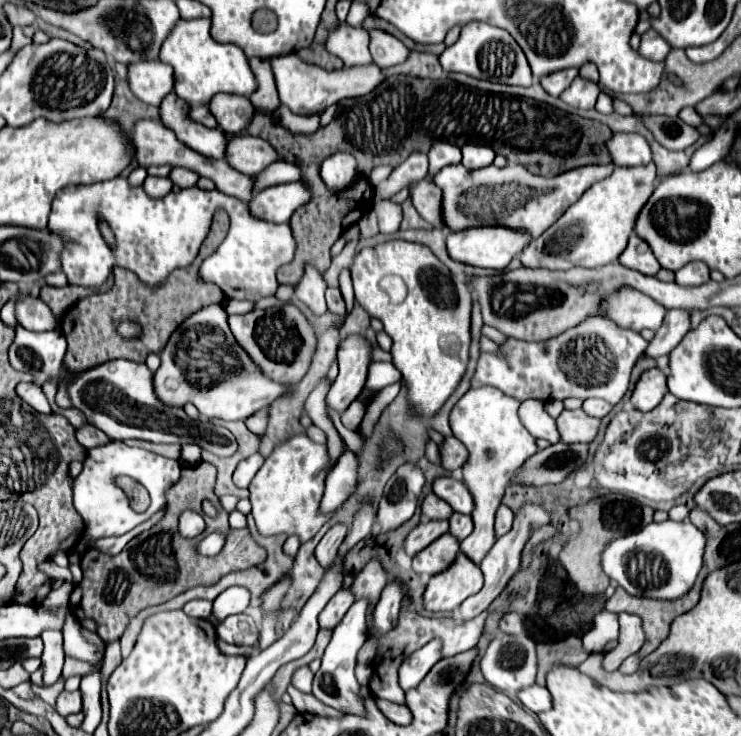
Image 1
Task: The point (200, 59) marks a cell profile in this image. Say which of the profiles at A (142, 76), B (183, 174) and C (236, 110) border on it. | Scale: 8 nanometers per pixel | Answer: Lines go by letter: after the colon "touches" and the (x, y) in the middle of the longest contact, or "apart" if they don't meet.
A: touches (173, 70)
B: apart
C: touches (228, 94)

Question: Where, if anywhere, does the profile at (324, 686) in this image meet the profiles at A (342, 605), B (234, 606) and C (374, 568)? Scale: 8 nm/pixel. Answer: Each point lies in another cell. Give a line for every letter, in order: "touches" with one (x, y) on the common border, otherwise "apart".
A: touches (343, 615)
B: apart
C: touches (368, 608)

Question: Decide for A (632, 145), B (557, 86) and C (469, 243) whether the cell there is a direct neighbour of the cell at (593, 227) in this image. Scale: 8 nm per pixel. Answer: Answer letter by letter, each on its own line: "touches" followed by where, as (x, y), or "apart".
A: touches (633, 165)
B: apart
C: touches (524, 247)

